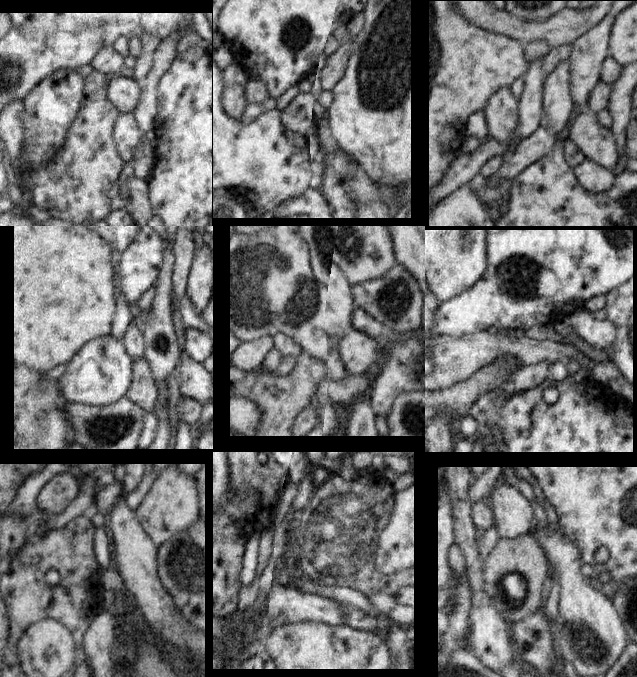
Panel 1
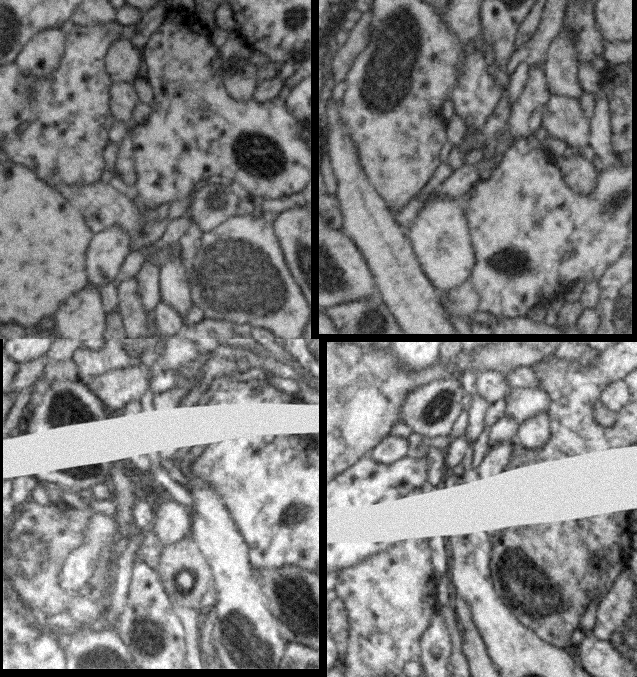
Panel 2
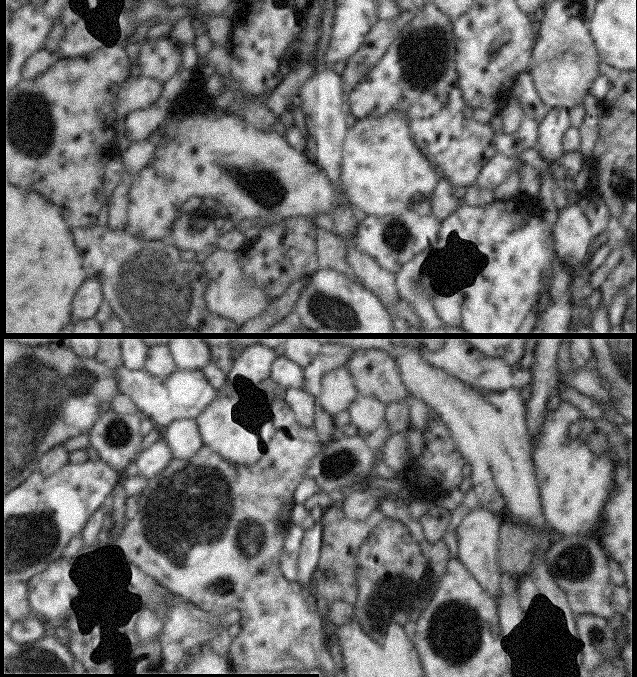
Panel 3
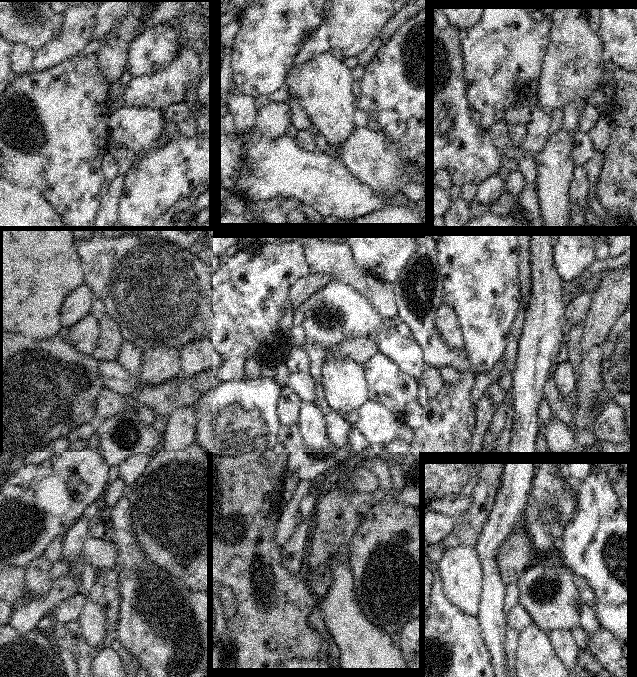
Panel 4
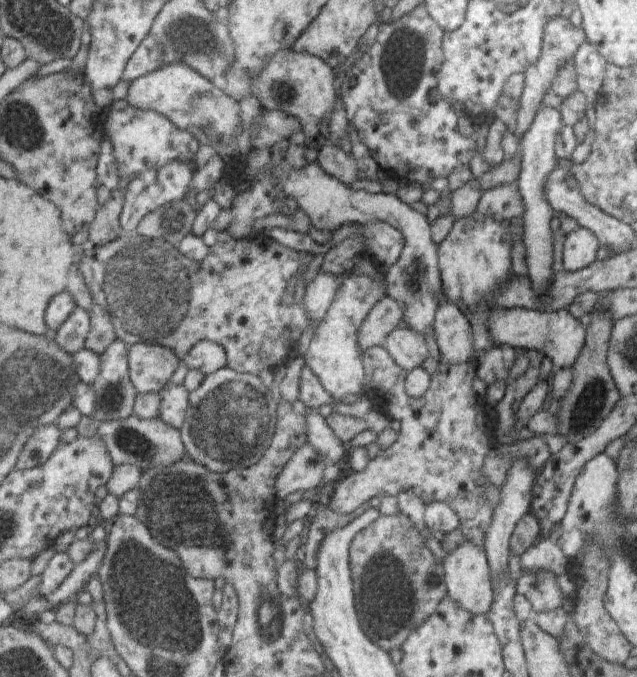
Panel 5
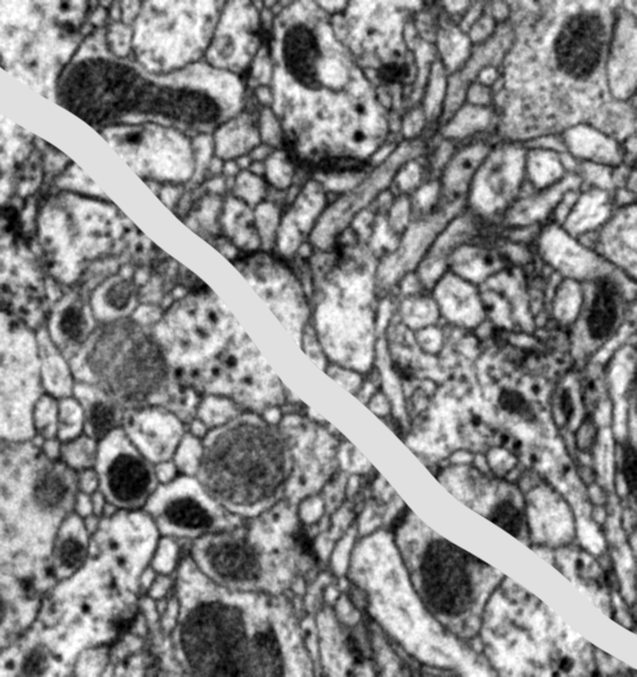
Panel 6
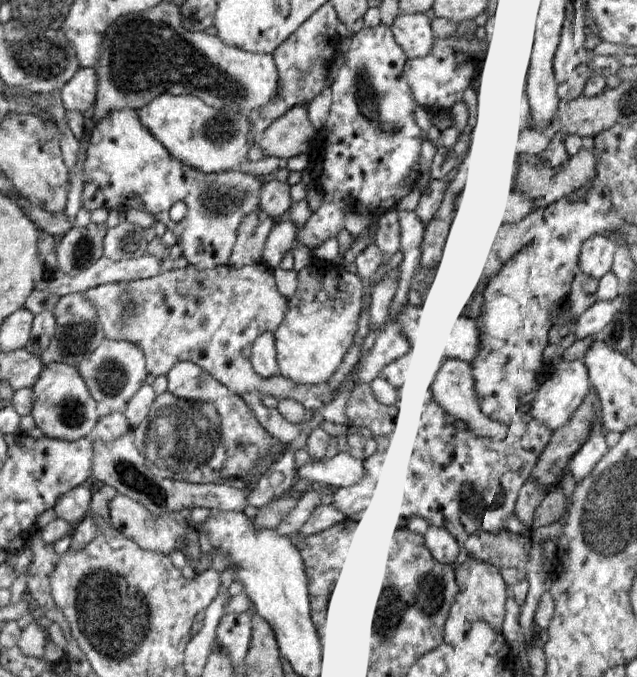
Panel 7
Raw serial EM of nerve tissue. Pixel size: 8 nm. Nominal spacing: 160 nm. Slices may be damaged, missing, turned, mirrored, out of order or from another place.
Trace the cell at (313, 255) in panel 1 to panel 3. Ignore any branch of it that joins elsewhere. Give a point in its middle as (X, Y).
(327, 305)

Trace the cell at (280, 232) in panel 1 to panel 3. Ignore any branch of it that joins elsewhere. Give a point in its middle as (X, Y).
(229, 294)

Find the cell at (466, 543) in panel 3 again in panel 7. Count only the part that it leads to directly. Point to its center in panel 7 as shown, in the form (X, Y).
(481, 592)

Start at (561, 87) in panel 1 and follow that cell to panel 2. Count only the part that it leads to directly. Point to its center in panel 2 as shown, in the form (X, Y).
(528, 114)

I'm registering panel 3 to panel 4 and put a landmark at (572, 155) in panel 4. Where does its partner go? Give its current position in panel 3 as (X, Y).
(556, 152)

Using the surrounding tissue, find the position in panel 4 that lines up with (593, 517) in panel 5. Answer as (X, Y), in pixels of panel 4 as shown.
(583, 529)

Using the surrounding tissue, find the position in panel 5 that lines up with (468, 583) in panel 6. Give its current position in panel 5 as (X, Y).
(395, 610)

